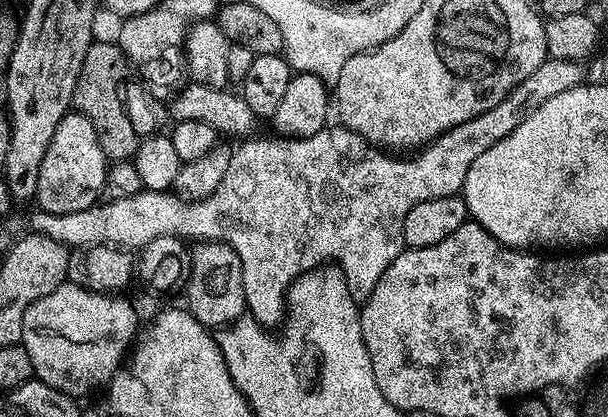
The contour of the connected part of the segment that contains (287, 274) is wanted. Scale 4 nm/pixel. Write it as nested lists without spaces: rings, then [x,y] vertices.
[[[548,59],[511,93],[504,95],[504,99],[500,99],[492,111],[484,111],[484,115],[476,115],[476,119],[468,119],[468,123],[460,123],[460,127],[452,127],[448,132],[441,133],[413,155],[395,155],[385,148],[370,144],[338,123],[307,137],[255,136],[233,146],[228,171],[224,171],[220,187],[216,187],[216,191],[212,191],[212,195],[203,201],[188,201],[173,191],[143,189],[141,193],[128,195],[128,199],[103,200],[84,211],[72,211],[64,215],[35,212],[29,228],[35,233],[56,239],[61,245],[79,245],[82,251],[95,245],[140,251],[152,239],[160,239],[160,235],[181,237],[194,243],[223,241],[232,247],[232,251],[236,251],[236,255],[240,255],[246,308],[249,316],[263,327],[283,324],[287,312],[286,292],[297,277],[333,261],[341,269],[348,283],[348,291],[355,301],[365,303],[372,295],[380,275],[388,271],[388,267],[403,251],[404,215],[408,215],[416,203],[424,203],[424,199],[461,194],[464,179],[468,179],[468,167],[472,167],[472,163],[476,163],[476,159],[480,159],[480,155],[484,155],[492,143],[500,143],[504,135],[512,135],[512,131],[516,131],[516,127],[520,127],[520,123],[524,123],[524,119],[528,119],[536,107],[540,107],[540,103],[548,103],[548,99],[555,95],[572,91],[577,85],[583,84],[587,77],[582,68],[576,61]]]

